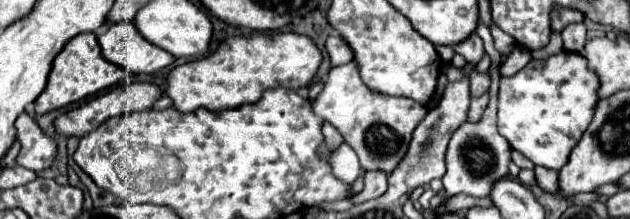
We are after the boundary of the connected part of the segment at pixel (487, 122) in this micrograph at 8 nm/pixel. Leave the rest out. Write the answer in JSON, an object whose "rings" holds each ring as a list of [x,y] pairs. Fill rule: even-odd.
{"rings":[[[480,19],[476,33],[484,42],[485,52],[492,61],[488,70],[488,74],[492,78],[490,102],[488,102],[488,108],[484,110],[484,114],[482,114],[482,118],[478,122],[464,122],[450,138],[448,152],[446,152],[446,174],[442,176],[446,196],[454,196],[454,194],[470,194],[470,196],[476,196],[476,198],[490,196],[490,190],[494,188],[494,182],[508,176],[508,164],[512,162],[512,158],[510,158],[512,148],[496,128],[496,92],[499,90],[501,78],[498,66],[500,54],[494,47],[490,29]]]}

